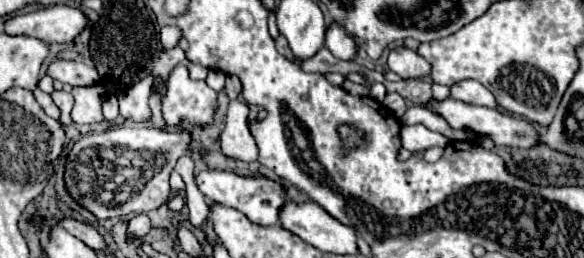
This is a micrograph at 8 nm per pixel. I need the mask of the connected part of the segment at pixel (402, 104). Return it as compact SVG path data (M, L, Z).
M386 94L384 106L386 106L396 118L402 118L404 112L406 112L406 100L404 100L400 94Z

